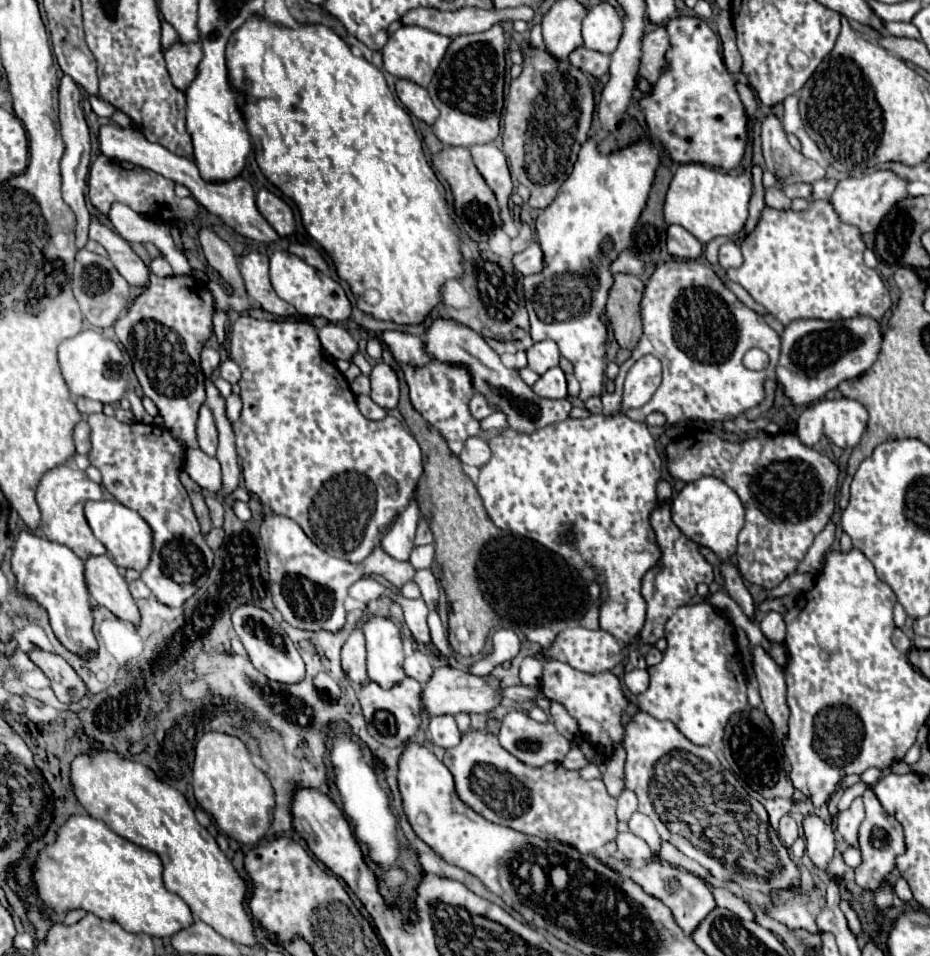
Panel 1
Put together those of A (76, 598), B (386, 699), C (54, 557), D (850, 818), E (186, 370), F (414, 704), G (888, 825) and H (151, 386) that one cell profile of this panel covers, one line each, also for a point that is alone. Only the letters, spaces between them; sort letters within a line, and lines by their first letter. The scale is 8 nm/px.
A C
B F
D
E H
G

